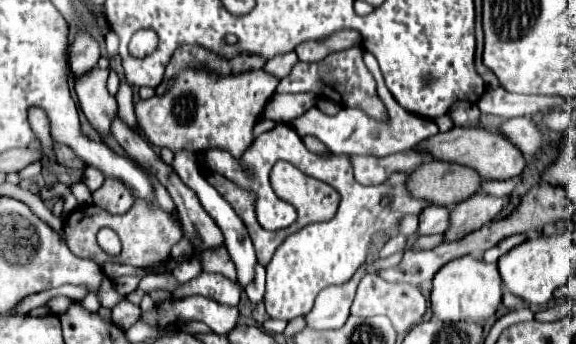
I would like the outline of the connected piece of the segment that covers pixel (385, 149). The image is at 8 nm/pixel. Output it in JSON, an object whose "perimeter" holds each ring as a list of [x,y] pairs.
{"perimeter":[[[363,52],[363,58],[365,58],[365,66],[369,68],[369,72],[373,74],[373,78],[377,82],[377,96],[383,100],[383,104],[387,108],[387,122],[379,122],[377,118],[373,118],[369,114],[361,114],[359,108],[345,108],[335,116],[327,116],[319,108],[311,108],[303,116],[289,122],[291,128],[295,128],[295,132],[299,132],[301,136],[305,136],[305,134],[317,136],[331,152],[369,154],[369,156],[377,156],[377,158],[397,154],[397,152],[409,152],[411,148],[415,148],[423,140],[435,136],[439,130],[437,130],[437,124],[433,120],[409,114],[407,110],[399,108],[399,104],[395,102],[395,98],[391,96],[391,92],[387,90],[387,86],[383,82],[383,74],[379,70],[375,56],[371,56],[369,52]]]}

